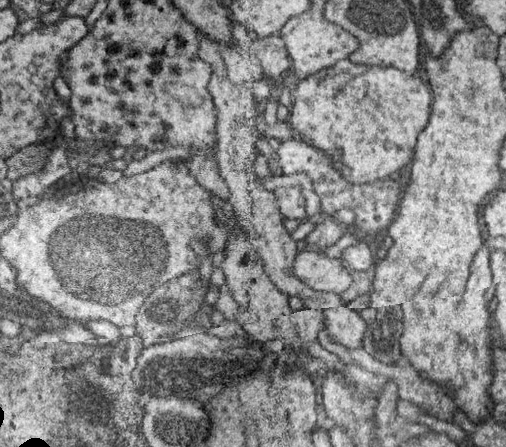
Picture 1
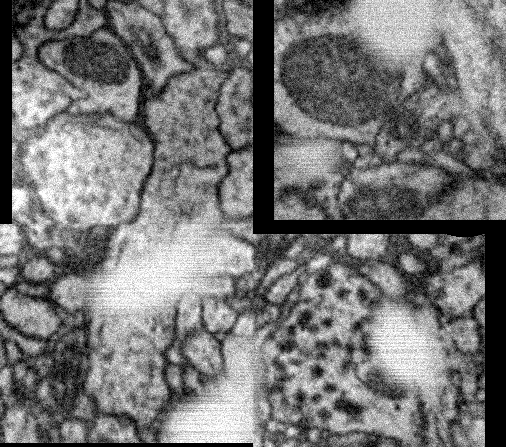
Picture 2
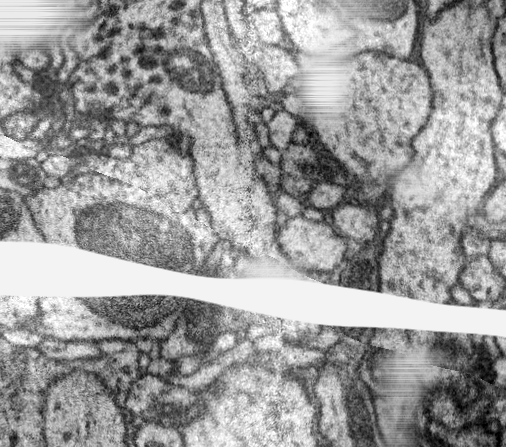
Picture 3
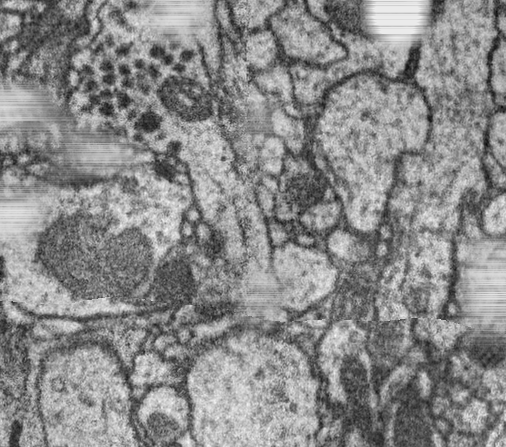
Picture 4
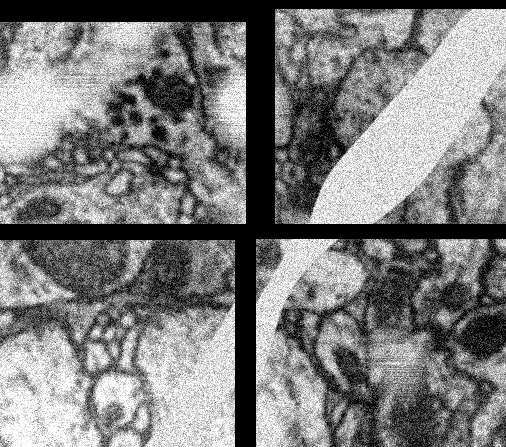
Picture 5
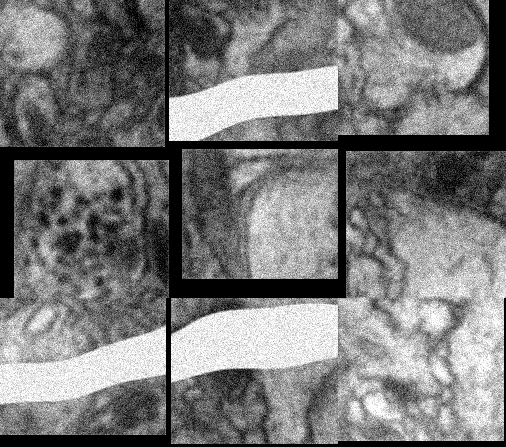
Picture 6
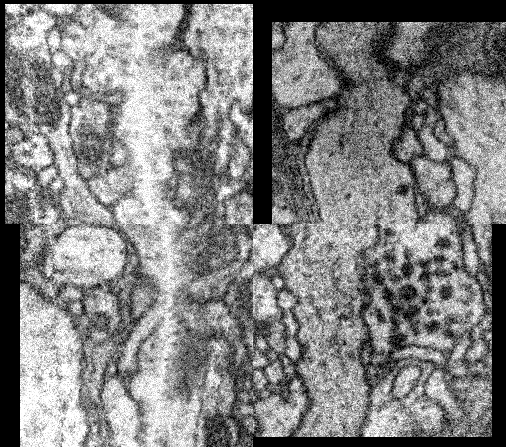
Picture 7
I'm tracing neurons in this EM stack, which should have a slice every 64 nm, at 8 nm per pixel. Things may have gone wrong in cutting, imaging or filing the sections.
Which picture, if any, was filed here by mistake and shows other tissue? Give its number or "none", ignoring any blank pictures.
none

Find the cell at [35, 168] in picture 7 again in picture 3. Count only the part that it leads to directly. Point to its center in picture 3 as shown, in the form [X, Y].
[283, 126]

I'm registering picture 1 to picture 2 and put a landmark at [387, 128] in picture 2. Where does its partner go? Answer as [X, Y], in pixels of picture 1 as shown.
[147, 308]

